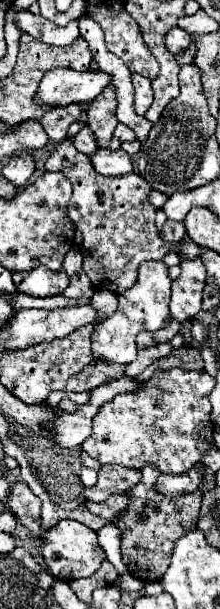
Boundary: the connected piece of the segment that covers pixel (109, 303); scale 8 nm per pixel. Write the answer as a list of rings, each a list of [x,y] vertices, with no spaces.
[[[96,290],[96,294],[92,296],[90,302],[92,302],[92,306],[94,306],[96,310],[102,312],[102,318],[100,318],[98,322],[102,322],[102,320],[106,320],[108,316],[112,316],[112,314],[116,312],[116,308],[118,308],[118,298],[116,298],[112,292]]]

